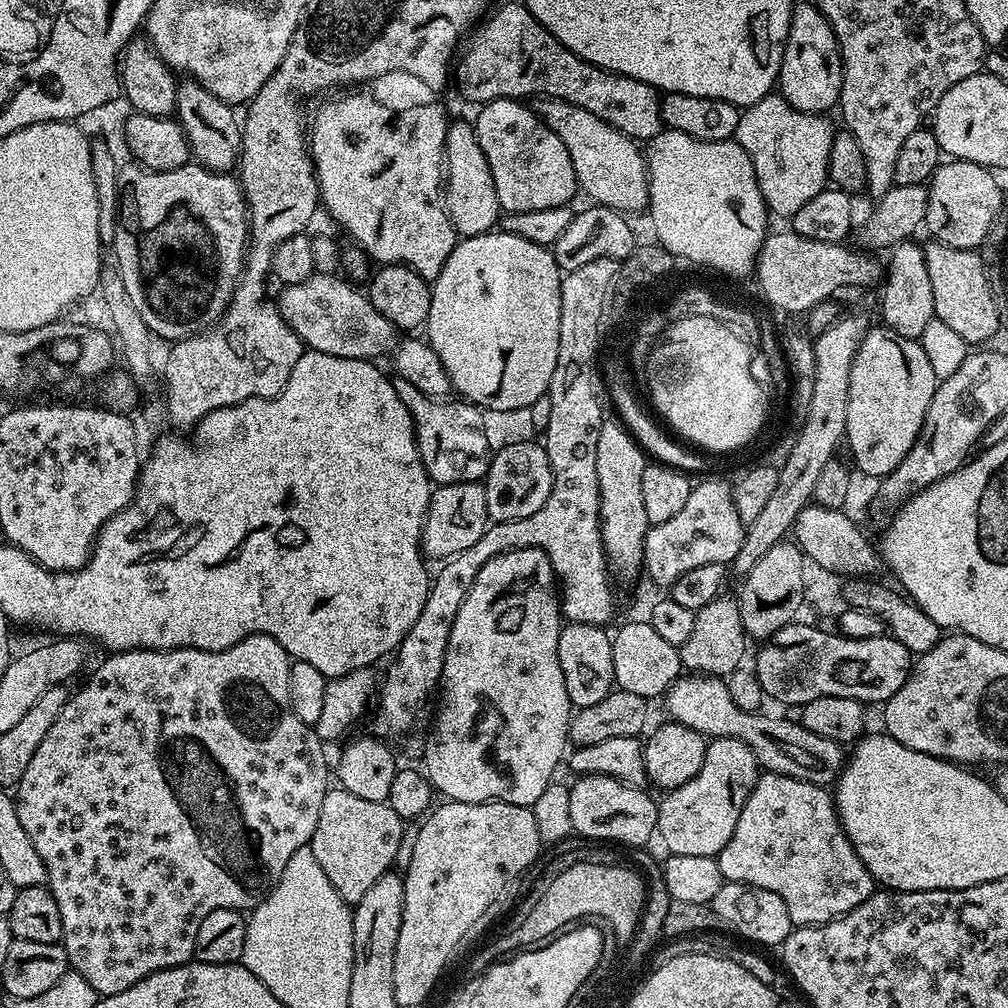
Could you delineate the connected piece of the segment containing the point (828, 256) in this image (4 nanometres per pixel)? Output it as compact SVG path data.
M791 230L775 232L767 235L761 246L754 276L760 279L760 288L765 298L784 312L807 314L816 304L835 297L839 288L848 288L851 284L868 288L871 284L881 283L882 264L872 257L875 255L859 256L844 244L802 238Z

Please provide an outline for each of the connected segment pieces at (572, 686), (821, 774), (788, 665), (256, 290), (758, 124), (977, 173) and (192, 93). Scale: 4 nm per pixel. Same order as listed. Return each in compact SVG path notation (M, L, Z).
M565 623L558 634L558 662L562 666L562 678L566 678L566 694L570 694L573 709L598 706L602 698L612 691L614 678L614 650L612 636L598 624Z
M684 674L680 679L675 680L672 687L666 693L668 700L668 712L675 723L682 726L690 726L698 730L706 738L734 738L740 740L747 748L752 749L757 765L764 772L774 774L786 774L790 778L798 778L802 782L810 782L821 786L835 785L839 780L841 772L846 763L845 745L834 742L830 738L822 738L822 734L814 734L806 730L806 726L795 724L784 720L783 715L776 714L776 717L764 716L760 712L747 712L738 710L734 698L730 698L730 690L727 683L718 676L705 676L703 674Z
M793 622L782 630L775 632L768 640L759 645L756 652L754 671L758 682L762 686L765 697L777 700L780 706L790 703L809 704L814 698L854 698L865 706L883 705L906 682L914 663L913 653L908 651L902 642L895 640L891 634L878 638L850 638L842 636L835 631L826 631L823 627L812 627L801 622Z
M252 256L252 264L244 264L244 268L240 272L240 277L236 283L234 294L230 298L230 302L226 306L226 310L220 315L220 319L216 321L212 327L207 328L204 332L199 332L197 336L191 336L185 340L177 340L171 345L172 348L168 352L168 357L164 360L164 388L168 391L166 395L166 416L169 421L172 420L180 428L185 430L191 429L200 421L203 416L210 414L219 408L226 406L234 406L238 402L246 402L250 398L262 398L268 400L271 396L276 396L284 387L290 378L290 374L294 370L294 366L298 362L298 358L302 358L302 354L306 350L306 346L298 338L298 334L294 334L292 327L282 318L279 307L275 303L268 301L268 280L270 281L270 273L272 271L272 260L260 260L260 256Z
M779 94L766 95L741 111L734 140L749 154L757 184L773 217L791 218L798 214L798 210L802 210L806 202L810 202L819 192L823 192L829 183L828 163L834 127L832 128L828 119L829 117L824 114L794 110L794 106L790 106L790 102L786 102L786 98Z
M949 159L941 163L926 185L928 205L924 223L927 231L932 231L933 241L955 248L979 249L1006 203L999 182L992 176L995 175L989 169L974 162Z
M184 78L176 86L176 110L175 119L182 126L182 130L188 139L188 151L191 159L212 172L227 173L228 168L237 163L240 155L241 125L231 107L225 104L206 86L202 86L196 80Z

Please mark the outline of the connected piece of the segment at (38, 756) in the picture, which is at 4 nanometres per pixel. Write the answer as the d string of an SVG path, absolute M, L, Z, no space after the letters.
M261 635L248 636L242 642L221 652L207 652L197 648L135 648L129 652L113 652L105 657L105 660L93 670L88 685L69 695L62 714L56 719L54 726L46 730L46 738L42 738L38 750L34 750L34 758L30 758L30 766L26 766L26 774L22 774L19 784L14 788L18 822L22 822L22 830L26 830L30 842L34 842L34 850L38 850L38 858L42 860L42 866L46 868L48 875L46 887L51 892L54 902L58 902L58 914L62 914L62 943L71 971L82 974L82 978L86 978L86 982L94 986L97 997L100 998L122 994L122 990L130 990L134 982L142 982L142 978L158 970L189 963L194 957L194 937L198 935L198 926L202 926L202 918L206 918L210 910L222 910L223 908L251 910L255 908L278 882L282 870L286 870L286 862L294 858L294 850L311 845L314 826L318 826L318 814L322 810L322 798L326 798L330 787L330 781L328 781L328 776L330 780L330 760L324 757L325 741L320 739L313 725L303 724L290 706L290 694L288 693L290 657L288 651L274 638Z

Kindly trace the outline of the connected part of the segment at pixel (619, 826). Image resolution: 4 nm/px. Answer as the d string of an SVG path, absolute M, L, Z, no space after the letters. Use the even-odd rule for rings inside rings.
M576 776L571 781L570 794L570 822L573 833L580 838L587 838L592 842L615 842L620 846L644 846L647 840L657 835L656 809L657 801L647 796L644 788L633 788L631 784L624 784L613 776Z

